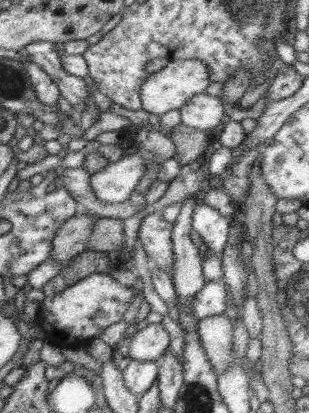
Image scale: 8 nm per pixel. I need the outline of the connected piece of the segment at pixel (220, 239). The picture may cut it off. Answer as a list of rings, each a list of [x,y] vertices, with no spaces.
[[[198,202],[196,211],[192,214],[192,227],[200,235],[204,245],[216,255],[222,253],[228,239],[231,222],[216,209]]]

